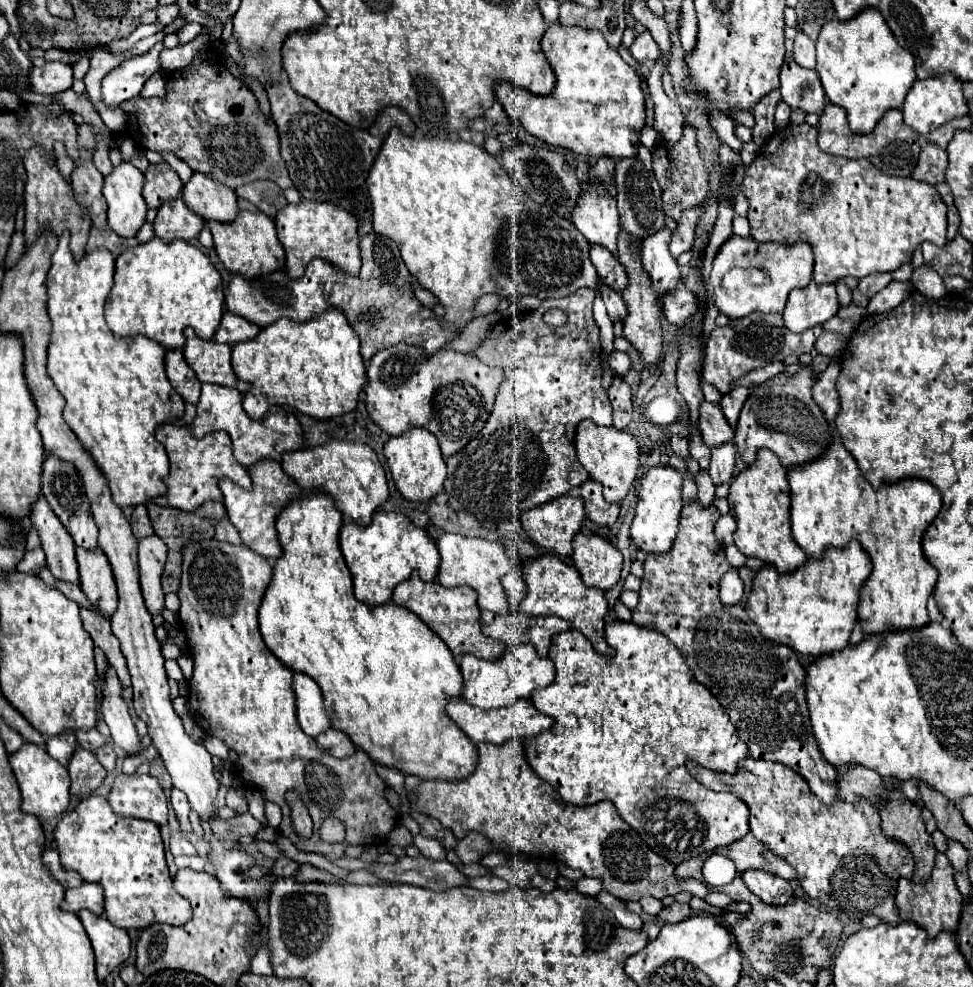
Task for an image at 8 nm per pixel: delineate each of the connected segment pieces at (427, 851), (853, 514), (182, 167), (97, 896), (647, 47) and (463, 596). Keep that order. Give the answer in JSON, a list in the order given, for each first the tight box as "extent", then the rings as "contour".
[{"extent":[412,834,444,860],"contour":[[[418,834],[418,836],[414,836],[412,842],[414,842],[414,846],[416,846],[424,856],[428,856],[428,858],[436,858],[436,860],[440,860],[442,854],[444,854],[444,850],[438,854],[438,846],[434,844],[434,838],[426,838],[426,836]]]},{"extent":[788,428,942,634],"contour":[[[832,428],[830,446],[816,458],[816,462],[806,462],[802,466],[794,466],[788,470],[790,484],[790,514],[792,514],[792,536],[798,546],[810,556],[820,558],[826,546],[844,546],[852,538],[860,540],[872,560],[872,574],[864,582],[859,592],[858,620],[866,634],[880,634],[886,630],[900,630],[910,626],[924,626],[928,622],[926,600],[934,590],[938,580],[938,570],[928,564],[922,552],[922,534],[932,524],[942,506],[942,496],[934,484],[922,478],[902,478],[896,484],[884,484],[882,488],[874,488],[862,472],[858,470],[856,460],[844,448],[842,438],[836,428]]]},{"extent":[162,152,192,182],"contour":[[[164,152],[162,154],[162,158],[178,172],[178,176],[182,178],[182,182],[186,182],[190,176],[192,176],[192,170],[190,170],[190,166],[184,162],[184,160],[180,160],[176,154],[172,154],[172,152]]]},{"extent":[60,882,104,916],"contour":[[[82,882],[82,886],[66,890],[66,896],[60,908],[64,912],[80,912],[86,908],[96,916],[100,916],[104,912],[104,890],[100,884]]]},{"extent":[630,32,660,62],"contour":[[[644,32],[644,34],[638,34],[638,36],[636,36],[634,44],[630,46],[630,54],[634,56],[634,60],[636,60],[636,62],[644,62],[644,60],[648,60],[648,58],[656,60],[656,58],[660,56],[658,46],[656,46],[656,42],[652,40],[652,36],[650,36],[648,32]]]},{"extent":[392,572,506,660],"contour":[[[414,572],[406,582],[400,582],[394,588],[392,602],[414,612],[434,634],[438,634],[446,642],[446,646],[450,648],[454,658],[460,658],[464,654],[474,654],[476,658],[496,660],[496,658],[500,658],[500,654],[506,648],[506,644],[502,640],[496,640],[496,638],[482,634],[476,592],[470,586],[444,588],[438,582],[422,582],[420,576]]]}]

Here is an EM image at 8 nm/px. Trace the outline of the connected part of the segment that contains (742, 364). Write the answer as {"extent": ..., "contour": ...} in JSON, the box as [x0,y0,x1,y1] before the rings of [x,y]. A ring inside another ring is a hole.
{"extent":[702,312,822,394],"contour":[[[752,312],[744,318],[730,320],[728,326],[714,328],[706,340],[706,362],[704,362],[702,378],[708,384],[712,384],[720,394],[726,394],[730,390],[732,380],[748,374],[750,370],[768,366],[772,362],[782,362],[786,356],[792,356],[792,354],[800,356],[810,352],[820,334],[822,334],[822,326],[814,326],[800,334],[792,334],[784,326],[782,314]]]}

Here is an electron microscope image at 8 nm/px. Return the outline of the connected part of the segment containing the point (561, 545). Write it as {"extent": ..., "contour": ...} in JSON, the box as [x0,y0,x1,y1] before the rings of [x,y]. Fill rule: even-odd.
{"extent":[522,494,586,556],"contour":[[[564,494],[560,498],[554,498],[552,502],[546,502],[544,506],[536,506],[536,508],[528,510],[522,516],[522,528],[532,538],[532,542],[536,542],[538,546],[552,550],[558,556],[570,556],[572,554],[572,538],[580,532],[584,518],[586,518],[586,512],[584,512],[582,498]]]}

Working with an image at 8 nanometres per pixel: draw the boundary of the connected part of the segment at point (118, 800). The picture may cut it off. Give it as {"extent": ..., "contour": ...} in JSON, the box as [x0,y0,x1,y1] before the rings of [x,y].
{"extent":[108,774,168,826],"contour":[[[118,774],[112,792],[108,794],[108,802],[120,816],[152,820],[158,826],[168,820],[164,790],[152,774]]]}

